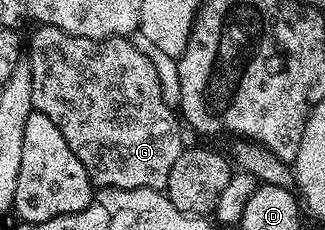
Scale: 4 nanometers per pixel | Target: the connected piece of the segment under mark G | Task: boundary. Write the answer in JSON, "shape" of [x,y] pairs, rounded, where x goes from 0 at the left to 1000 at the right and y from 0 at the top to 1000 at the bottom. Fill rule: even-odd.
{"shape":[[[114,109],[108,126],[98,170],[89,183],[83,170],[80,183],[80,283],[102,339],[102,483],[114,496],[154,504],[154,522],[166,522],[166,539],[178,539],[178,574],[191,574],[191,591],[203,591],[203,626],[215,626],[228,678],[240,678],[240,696],[252,696],[271,770],[283,778],[286,813],[409,826],[434,809],[502,830],[517,800],[523,730],[535,730],[535,696],[548,696],[554,665],[572,648],[572,617],[554,587],[557,535],[548,526],[545,483],[532,465],[529,483],[517,465],[514,435],[505,430],[505,374],[492,361],[492,322],[480,309],[477,278],[406,187],[406,174],[382,157],[366,165],[255,165],[252,157],[215,157],[163,113]]]}

